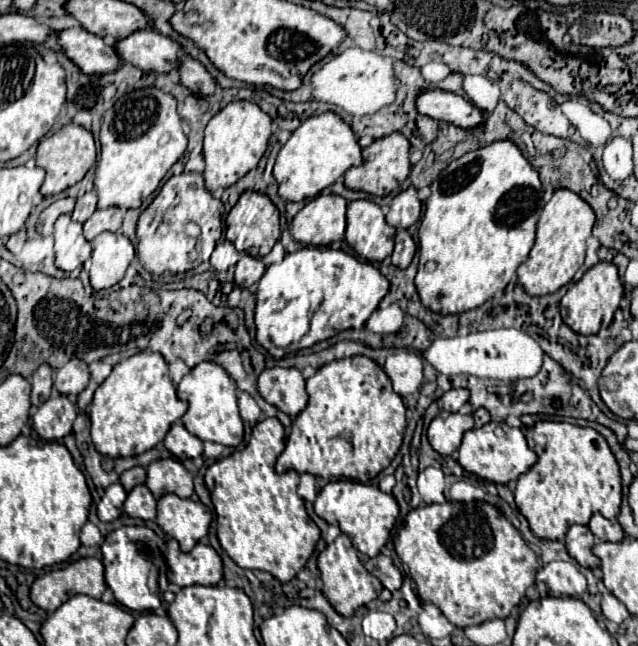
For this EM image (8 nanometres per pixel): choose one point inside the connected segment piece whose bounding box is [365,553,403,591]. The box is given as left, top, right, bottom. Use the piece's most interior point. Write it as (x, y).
(382, 567)

